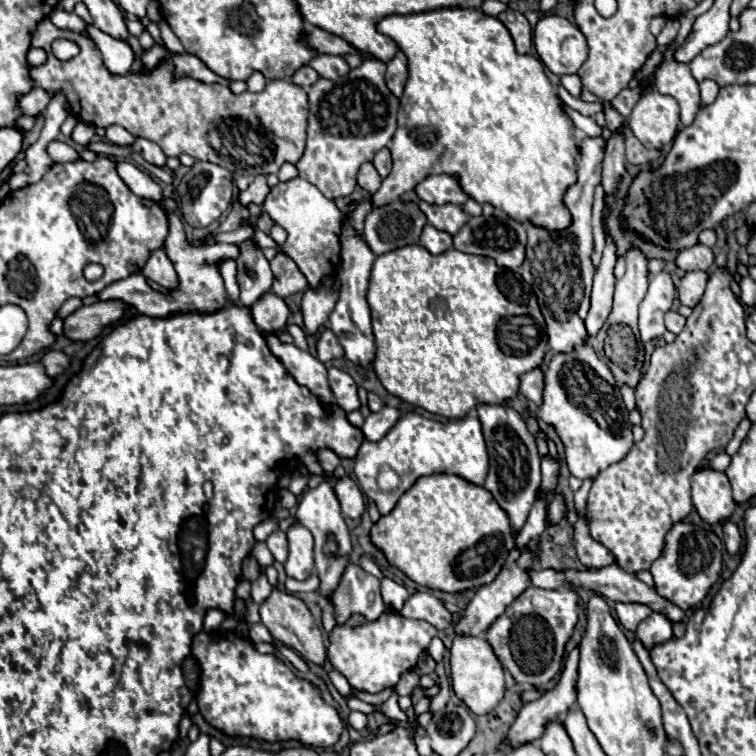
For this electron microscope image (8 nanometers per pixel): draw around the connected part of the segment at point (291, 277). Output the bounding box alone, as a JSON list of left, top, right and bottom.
[270,252,308,296]

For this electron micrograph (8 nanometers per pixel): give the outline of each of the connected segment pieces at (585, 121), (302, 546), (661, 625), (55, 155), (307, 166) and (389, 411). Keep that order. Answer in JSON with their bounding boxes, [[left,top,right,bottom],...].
[[560,104,602,138],[284,522,314,582],[636,612,672,648],[46,140,80,162],[298,60,398,198],[362,406,400,442]]

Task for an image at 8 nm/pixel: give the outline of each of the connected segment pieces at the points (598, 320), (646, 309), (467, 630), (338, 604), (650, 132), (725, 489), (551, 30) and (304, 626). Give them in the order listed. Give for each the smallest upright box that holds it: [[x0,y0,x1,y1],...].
[[586,234,616,336],[640,270,676,342],[454,552,534,638],[330,564,386,626],[628,92,680,148],[692,468,736,524],[534,16,588,76],[260,588,326,666]]

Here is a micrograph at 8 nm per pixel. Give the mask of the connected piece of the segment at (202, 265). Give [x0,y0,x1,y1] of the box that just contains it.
[98,214,240,318]

